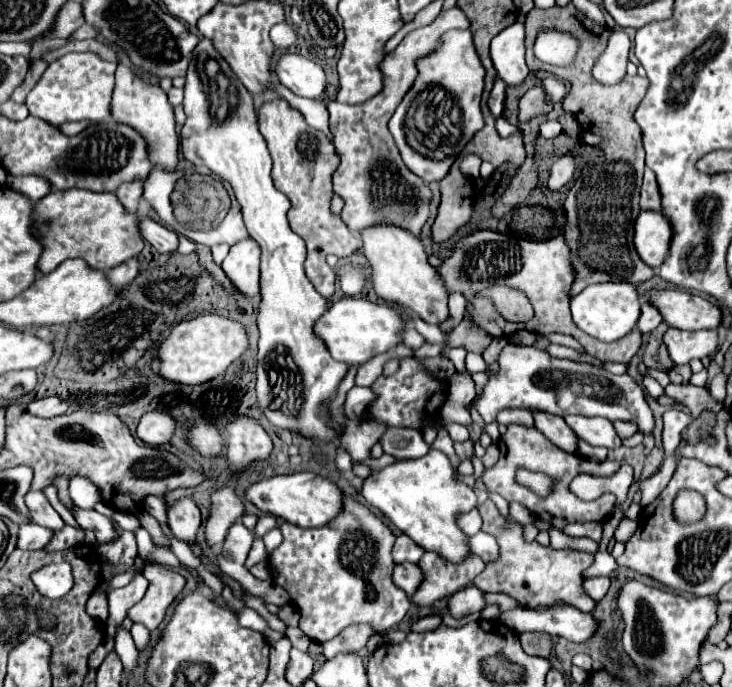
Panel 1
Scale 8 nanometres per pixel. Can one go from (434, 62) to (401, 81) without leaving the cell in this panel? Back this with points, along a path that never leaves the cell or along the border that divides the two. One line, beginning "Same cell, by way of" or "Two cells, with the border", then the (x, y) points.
Two cells, with the border (390, 119), (416, 79), (418, 73), (416, 60), (435, 50), (442, 34), (456, 29)

